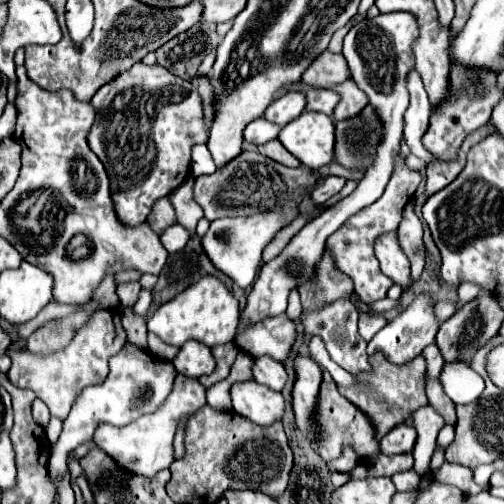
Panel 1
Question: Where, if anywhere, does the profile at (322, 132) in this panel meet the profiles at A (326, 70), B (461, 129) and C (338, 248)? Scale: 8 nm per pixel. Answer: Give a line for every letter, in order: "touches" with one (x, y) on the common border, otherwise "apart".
A: apart
B: apart
C: apart

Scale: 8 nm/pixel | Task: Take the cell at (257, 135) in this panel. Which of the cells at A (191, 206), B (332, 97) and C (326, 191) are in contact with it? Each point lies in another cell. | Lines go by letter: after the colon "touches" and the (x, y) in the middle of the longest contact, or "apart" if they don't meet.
A: apart
B: apart
C: apart

